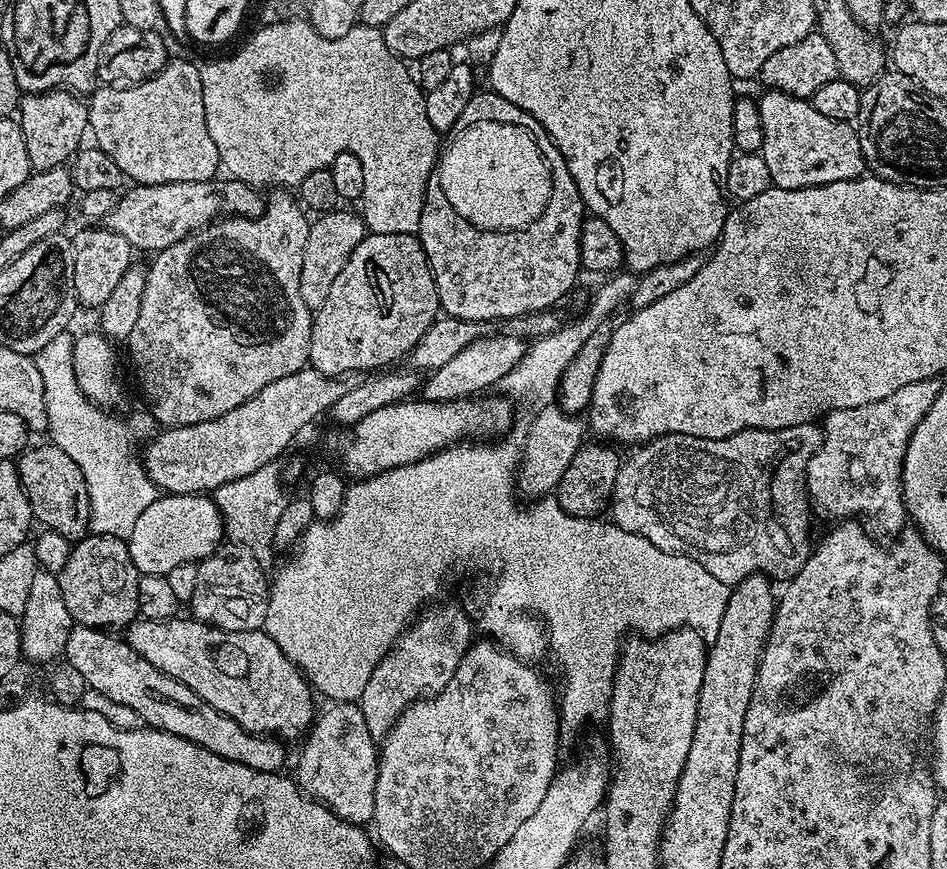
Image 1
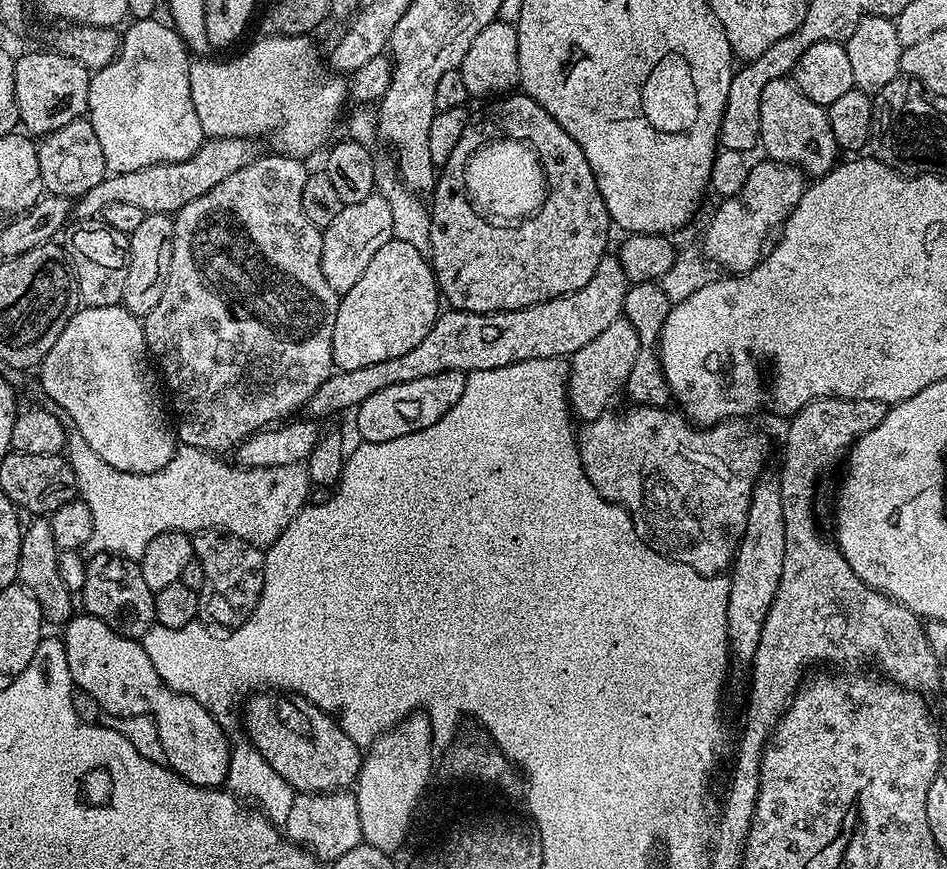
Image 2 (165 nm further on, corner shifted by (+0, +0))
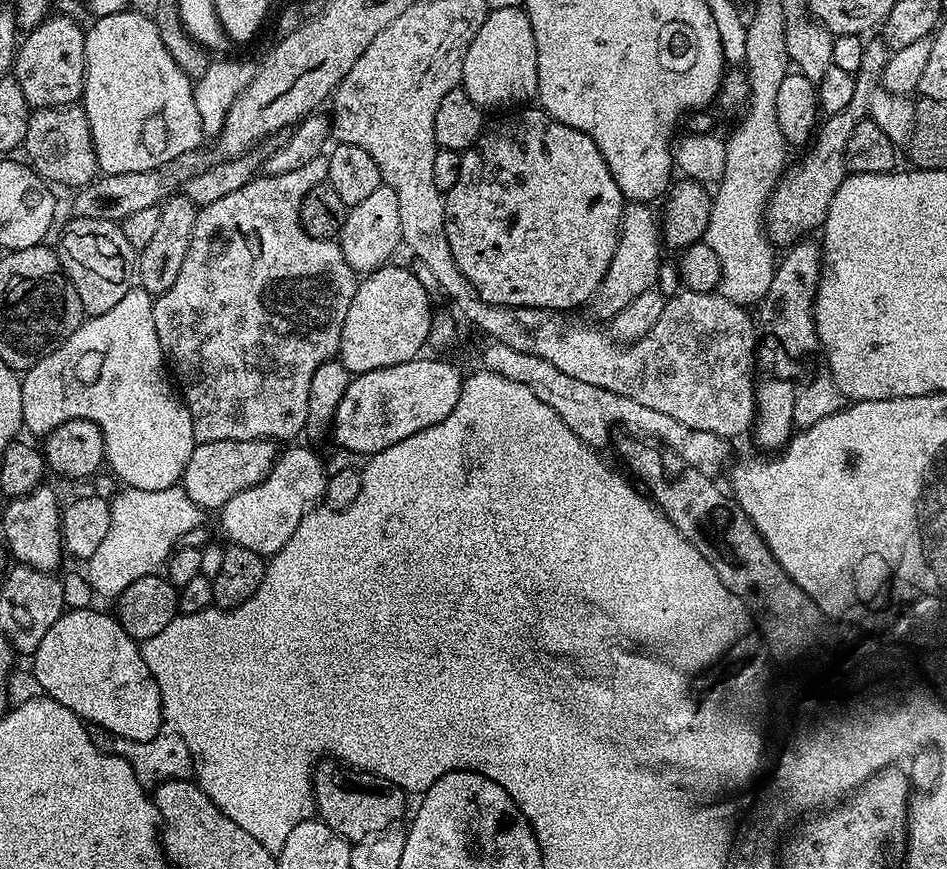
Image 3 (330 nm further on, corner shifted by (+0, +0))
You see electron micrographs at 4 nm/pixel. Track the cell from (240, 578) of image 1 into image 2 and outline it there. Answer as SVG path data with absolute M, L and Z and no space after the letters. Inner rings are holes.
M223 530L195 533L192 536L192 551L202 566L202 586L198 593L199 619L205 625L220 630L231 630L246 622L256 609L264 589L264 552Z

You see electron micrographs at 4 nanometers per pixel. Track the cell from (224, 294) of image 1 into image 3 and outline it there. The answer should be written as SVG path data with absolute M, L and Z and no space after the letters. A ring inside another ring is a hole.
M321 154L288 174L257 175L234 194L203 205L196 213L182 270L174 286L155 297L153 314L158 342L192 415L197 442L281 442L304 432L310 378L322 362L339 353L342 322L358 283L339 243L310 238L300 225L302 198L327 178L328 158Z

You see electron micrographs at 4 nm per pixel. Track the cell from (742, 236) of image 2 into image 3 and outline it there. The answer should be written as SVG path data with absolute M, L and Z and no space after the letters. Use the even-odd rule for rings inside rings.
M876 38L870 42L867 41L863 49L861 68L855 73L856 89L854 98L850 98L850 106L846 106L846 110L831 113L825 119L828 121L825 124L823 121L819 125L808 157L800 165L789 163L772 191L771 199L767 202L766 231L773 245L791 246L812 234L810 232L815 228L817 231L824 223L828 207L834 198L834 190L838 190L838 186L844 181L846 142L850 142L850 134L854 132L854 126L868 116L872 91L881 81L890 55L887 45Z

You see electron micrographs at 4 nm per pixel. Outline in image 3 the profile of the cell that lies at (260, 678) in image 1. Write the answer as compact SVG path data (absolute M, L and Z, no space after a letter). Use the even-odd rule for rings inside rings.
M332 758L315 765L312 795L315 815L349 842L359 842L378 832L389 831L395 825L392 823L404 816L404 789L380 776L373 776L371 772L347 767Z

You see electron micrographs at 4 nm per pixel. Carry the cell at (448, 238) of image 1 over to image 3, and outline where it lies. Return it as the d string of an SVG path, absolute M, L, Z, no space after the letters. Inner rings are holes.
M524 106L519 110L510 112L512 113L509 116L504 116L501 120L494 121L493 124L491 121L475 142L460 157L458 182L454 182L452 189L444 196L444 229L446 230L446 238L450 242L450 254L454 254L454 262L458 266L458 270L462 270L464 277L468 279L477 294L488 304L501 304L504 308L550 308L553 310L572 310L568 308L576 308L579 304L587 305L599 290L602 278L614 258L614 250L618 246L618 238L620 237L620 219L624 213L625 198L618 190L618 182L614 182L614 178L610 174L610 170L606 166L598 146L594 146L594 142L586 134L582 134L582 130L574 130L574 126L566 126L562 122L558 122L549 112L544 111L539 106Z

